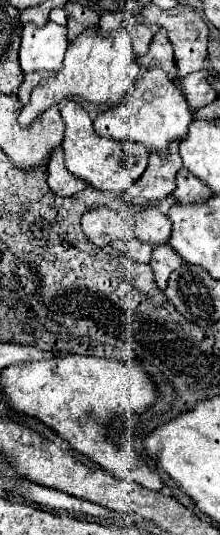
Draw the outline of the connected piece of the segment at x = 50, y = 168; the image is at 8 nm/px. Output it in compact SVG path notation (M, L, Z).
M55 149L53 157L49 159L49 165L47 165L47 183L49 183L49 189L57 195L57 197L73 197L75 193L83 191L85 189L85 181L81 181L79 177L75 177L73 173L69 173L65 169L65 163L63 163L63 151L61 149Z

